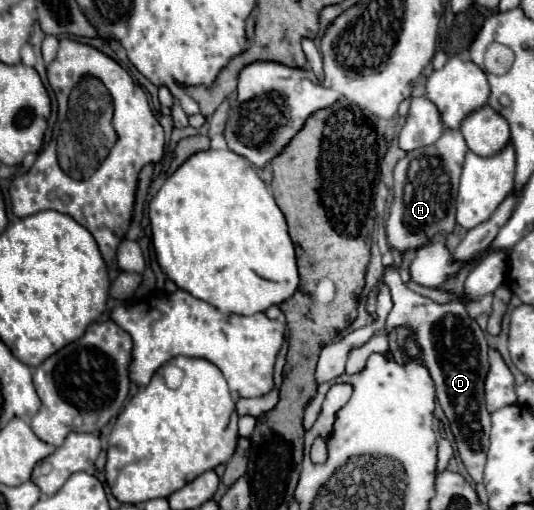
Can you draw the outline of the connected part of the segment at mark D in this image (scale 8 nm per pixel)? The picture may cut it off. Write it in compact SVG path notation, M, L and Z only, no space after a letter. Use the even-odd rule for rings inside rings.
M385 270L383 282L391 290L393 310L387 316L387 330L397 326L411 326L417 332L423 348L425 364L437 388L437 400L451 424L459 456L475 482L483 480L485 454L489 448L491 414L485 408L485 376L489 372L489 344L479 324L469 318L461 298L449 304L437 304L413 290L409 290L395 270Z

